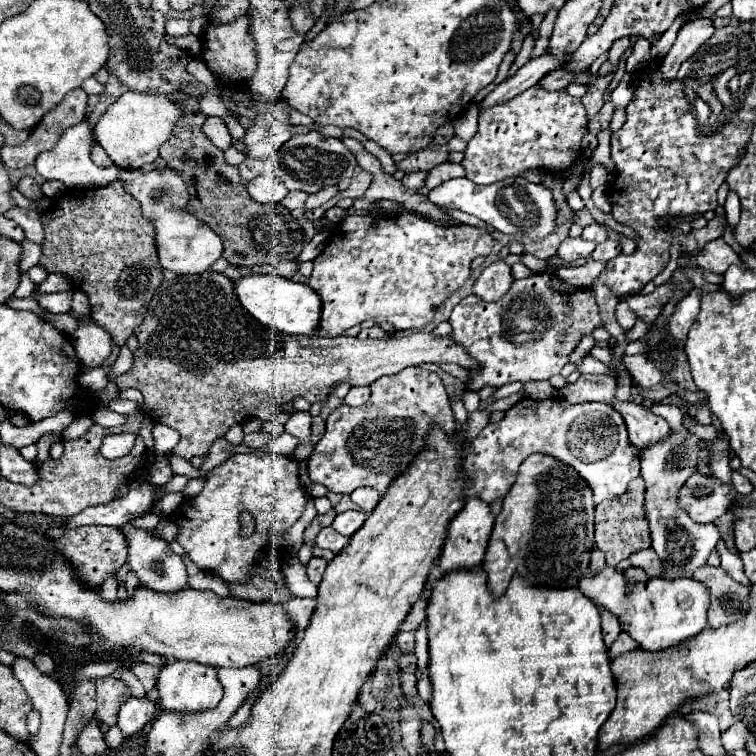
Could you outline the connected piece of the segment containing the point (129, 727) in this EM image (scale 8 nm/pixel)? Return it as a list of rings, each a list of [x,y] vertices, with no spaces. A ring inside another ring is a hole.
[[[146,696],[142,698],[128,698],[118,712],[118,728],[124,732],[124,736],[132,736],[134,732],[142,730],[154,716],[156,704],[148,700]]]

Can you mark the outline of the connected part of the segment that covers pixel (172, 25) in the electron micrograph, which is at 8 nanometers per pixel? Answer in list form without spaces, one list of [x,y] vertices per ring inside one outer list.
[[[168,20],[166,32],[170,36],[186,36],[186,34],[190,34],[190,24],[188,24],[188,20]]]

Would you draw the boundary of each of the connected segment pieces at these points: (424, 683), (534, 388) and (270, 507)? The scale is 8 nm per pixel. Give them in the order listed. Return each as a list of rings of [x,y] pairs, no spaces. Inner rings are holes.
[[[416,672],[416,676],[418,676],[418,682],[416,682],[416,688],[418,688],[418,694],[420,694],[420,698],[424,700],[424,702],[430,702],[430,680],[428,680],[428,676],[426,676],[426,672]]]
[[[548,380],[530,381],[523,384],[526,396],[534,400],[545,400],[557,396],[558,390],[555,389]]]
[[[272,452],[234,454],[224,464],[206,474],[202,492],[186,498],[170,516],[178,526],[178,542],[186,548],[188,558],[204,572],[212,572],[226,582],[246,582],[248,568],[262,556],[272,536],[286,532],[304,512],[308,492],[300,484],[298,462],[292,456]],[[248,512],[254,518],[254,534],[240,534],[240,514]]]

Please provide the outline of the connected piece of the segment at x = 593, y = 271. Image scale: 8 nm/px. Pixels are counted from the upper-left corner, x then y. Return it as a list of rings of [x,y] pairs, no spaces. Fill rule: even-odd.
[[[588,260],[586,264],[582,266],[564,266],[556,272],[556,276],[560,280],[564,280],[566,284],[572,284],[572,286],[578,286],[578,288],[586,288],[592,284],[594,278],[598,278],[602,274],[602,270],[606,268],[608,262],[602,262],[602,260]]]

